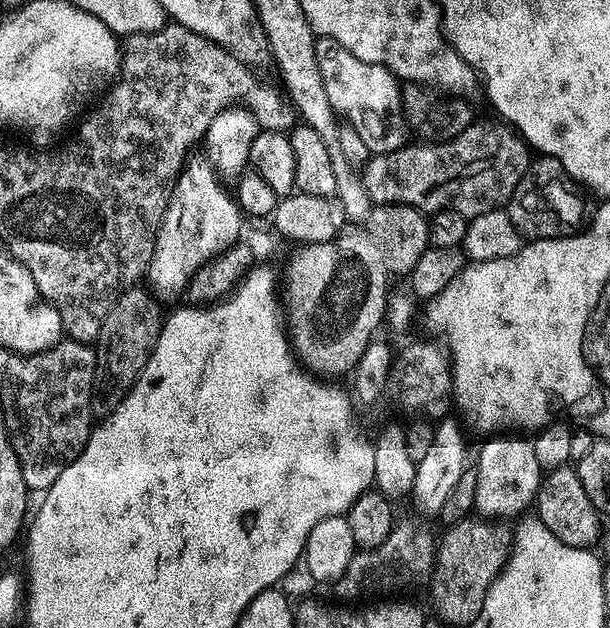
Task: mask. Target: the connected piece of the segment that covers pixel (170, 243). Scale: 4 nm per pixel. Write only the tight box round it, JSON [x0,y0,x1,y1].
[146,159,241,296]

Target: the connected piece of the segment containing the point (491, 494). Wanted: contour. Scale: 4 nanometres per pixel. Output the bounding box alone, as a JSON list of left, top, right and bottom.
[474,436,542,518]

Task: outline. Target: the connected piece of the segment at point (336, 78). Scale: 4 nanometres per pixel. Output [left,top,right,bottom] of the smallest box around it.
[319,50,394,149]

